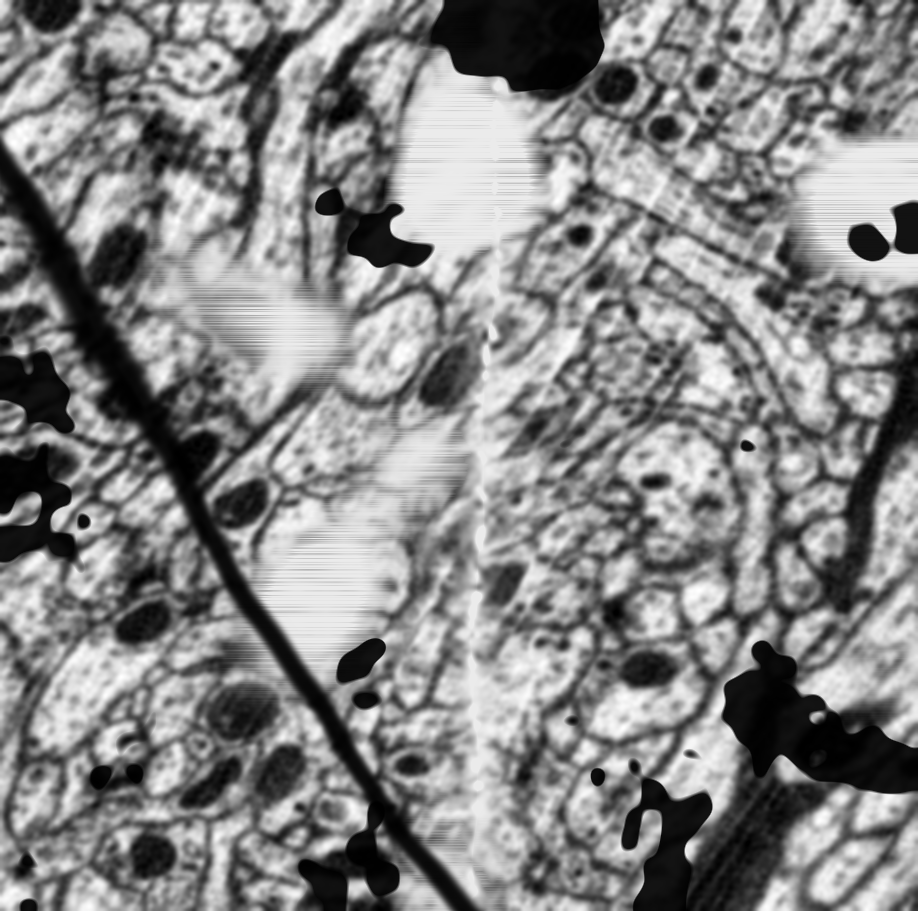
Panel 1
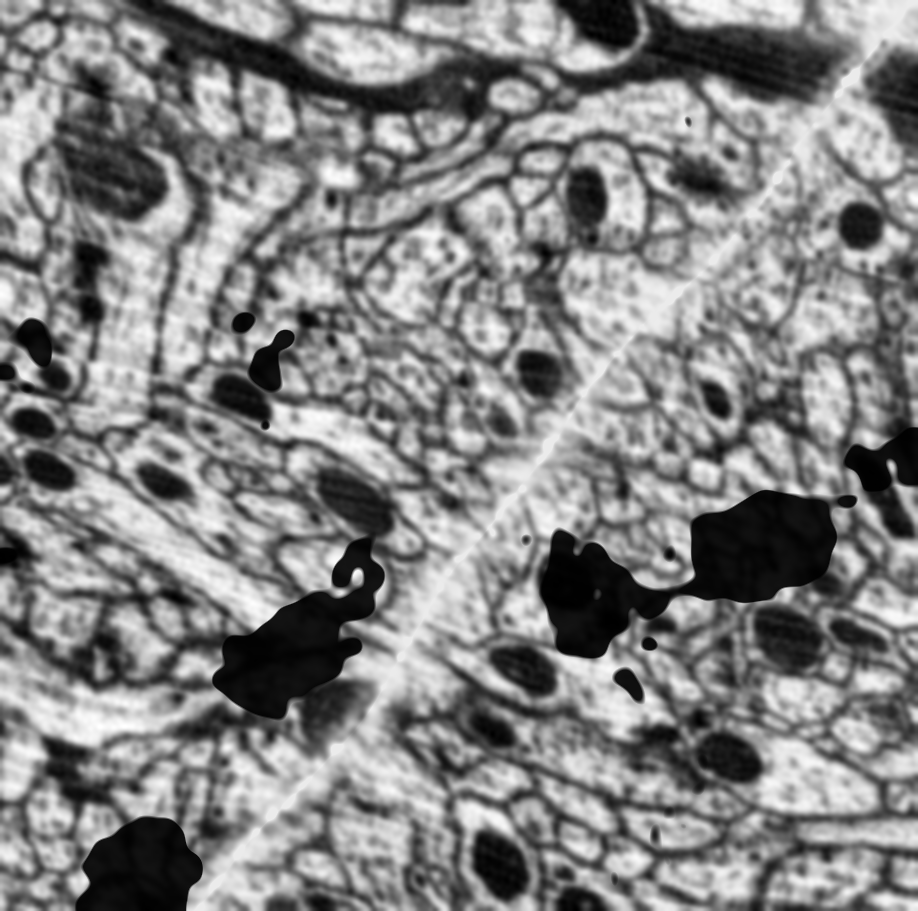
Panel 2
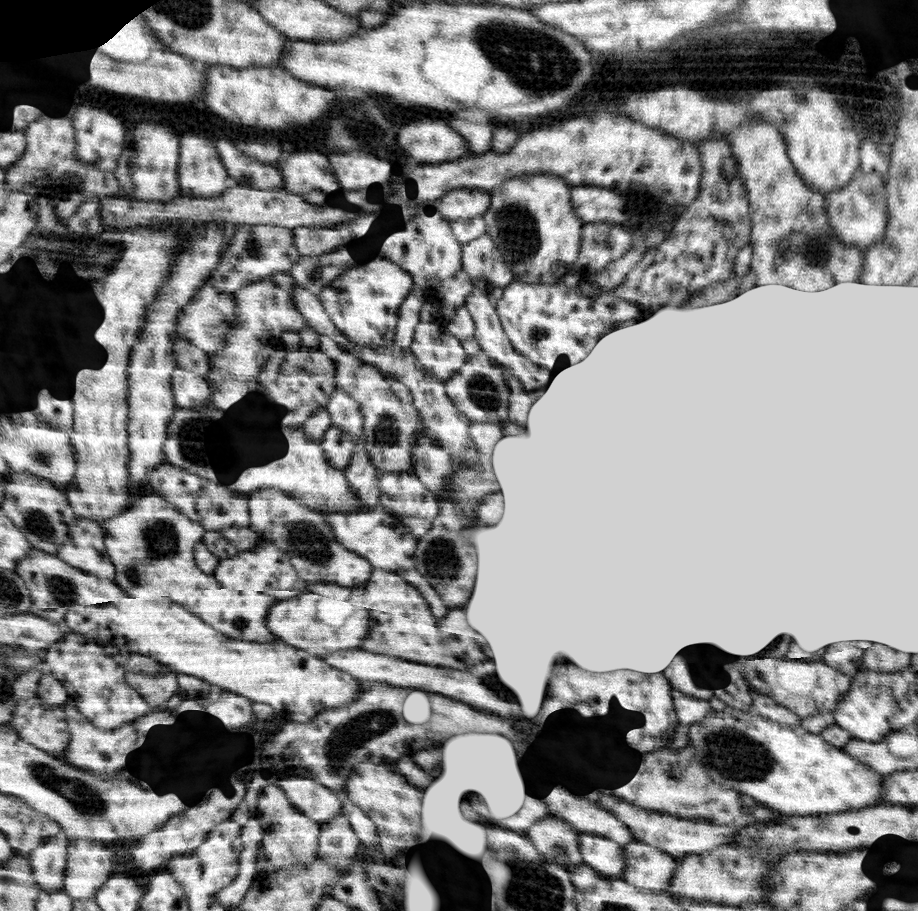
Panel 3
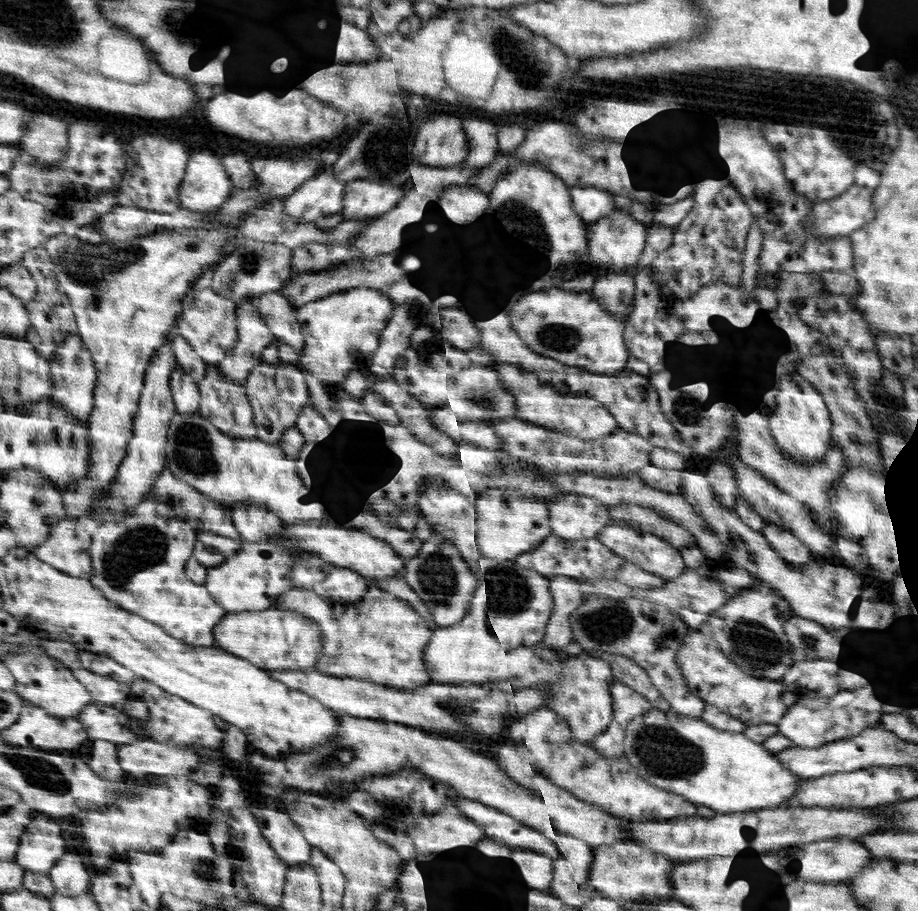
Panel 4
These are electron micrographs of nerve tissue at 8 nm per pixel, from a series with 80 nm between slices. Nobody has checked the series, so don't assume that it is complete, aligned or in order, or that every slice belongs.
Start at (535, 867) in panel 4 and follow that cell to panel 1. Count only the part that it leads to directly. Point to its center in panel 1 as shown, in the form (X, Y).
(118, 487)

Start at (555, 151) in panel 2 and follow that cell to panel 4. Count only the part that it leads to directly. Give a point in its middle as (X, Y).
(459, 203)

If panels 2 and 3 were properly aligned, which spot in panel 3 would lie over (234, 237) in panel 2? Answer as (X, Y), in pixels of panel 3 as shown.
(189, 282)

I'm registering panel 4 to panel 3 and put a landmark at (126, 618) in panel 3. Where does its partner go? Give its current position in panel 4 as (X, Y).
(74, 618)

